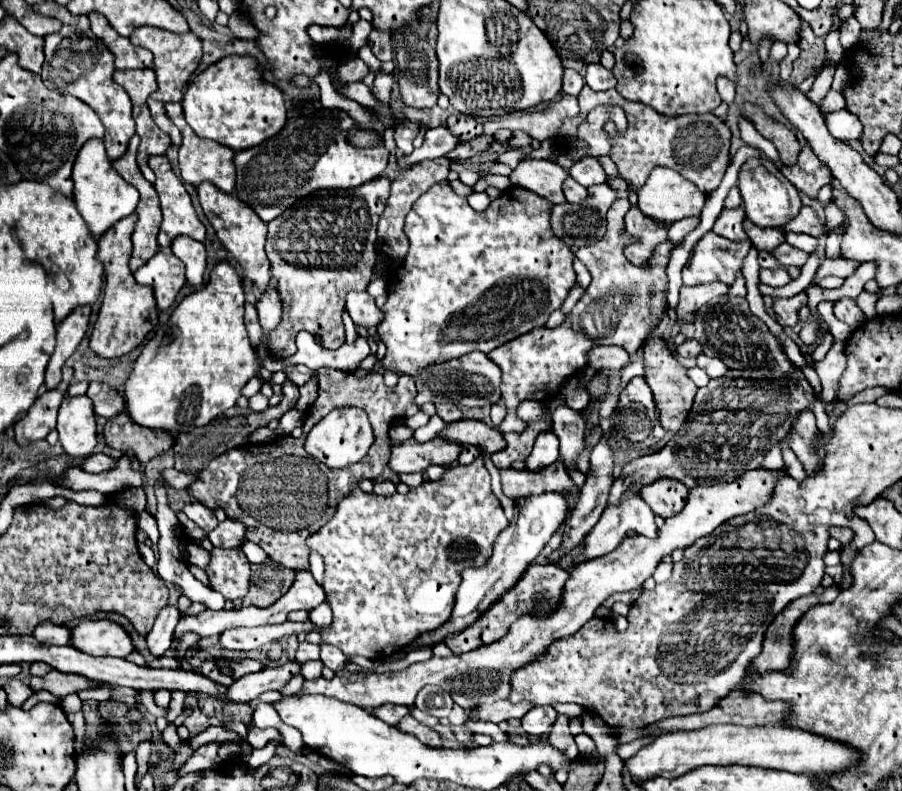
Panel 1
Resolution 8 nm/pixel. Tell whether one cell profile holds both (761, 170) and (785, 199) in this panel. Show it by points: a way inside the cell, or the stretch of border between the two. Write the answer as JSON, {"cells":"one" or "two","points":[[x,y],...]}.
{"cells":"one","points":[[780,199]]}

